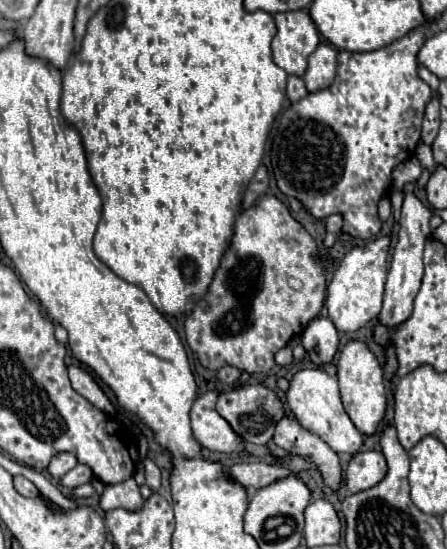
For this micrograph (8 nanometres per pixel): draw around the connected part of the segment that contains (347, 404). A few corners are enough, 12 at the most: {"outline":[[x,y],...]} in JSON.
{"outline":[[364,342],[338,356],[354,426],[374,434],[386,414],[382,366]]}

